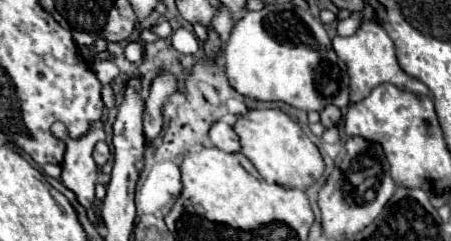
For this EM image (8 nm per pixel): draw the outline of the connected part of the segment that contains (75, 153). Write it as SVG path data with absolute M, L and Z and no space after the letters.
M93 129L81 139L63 137L66 144L65 159L61 163L61 183L77 195L77 201L89 211L89 219L97 225L97 217L91 211L91 203L95 199L95 183L97 183L97 165L91 157L97 141L105 139L101 129Z

